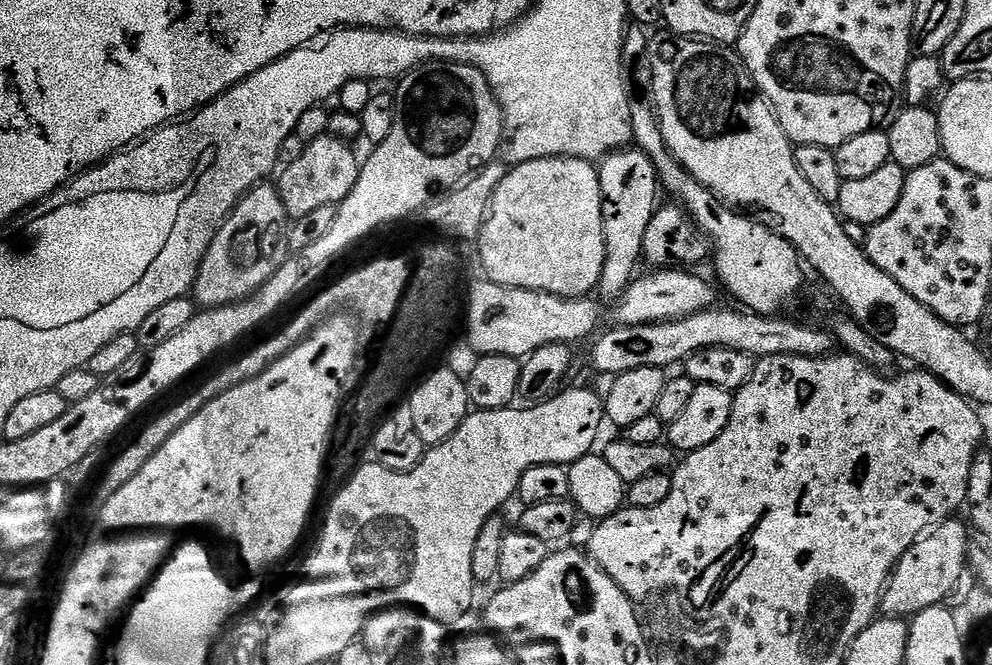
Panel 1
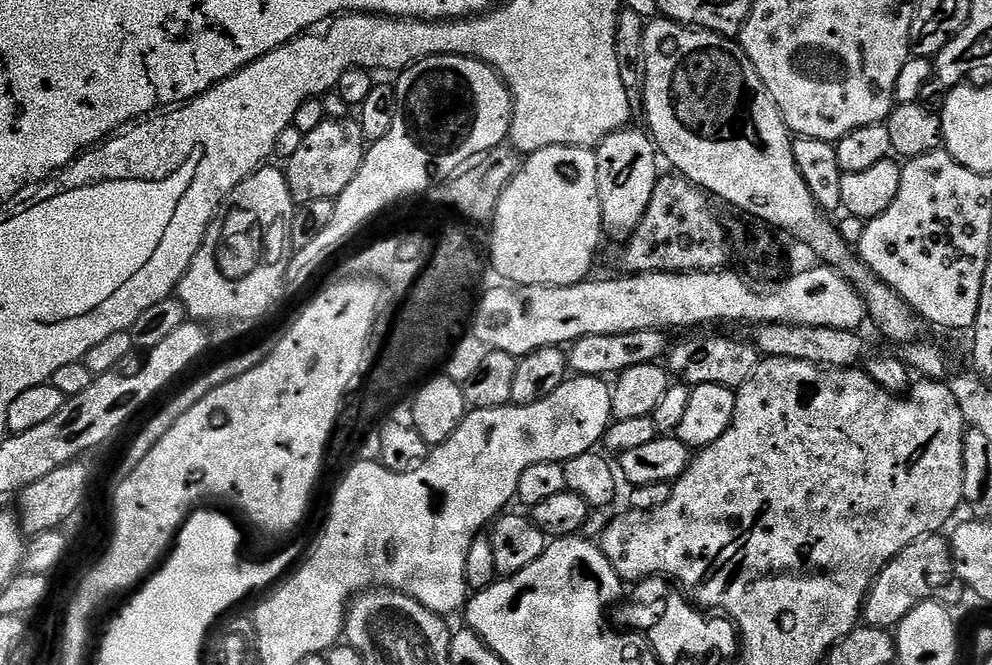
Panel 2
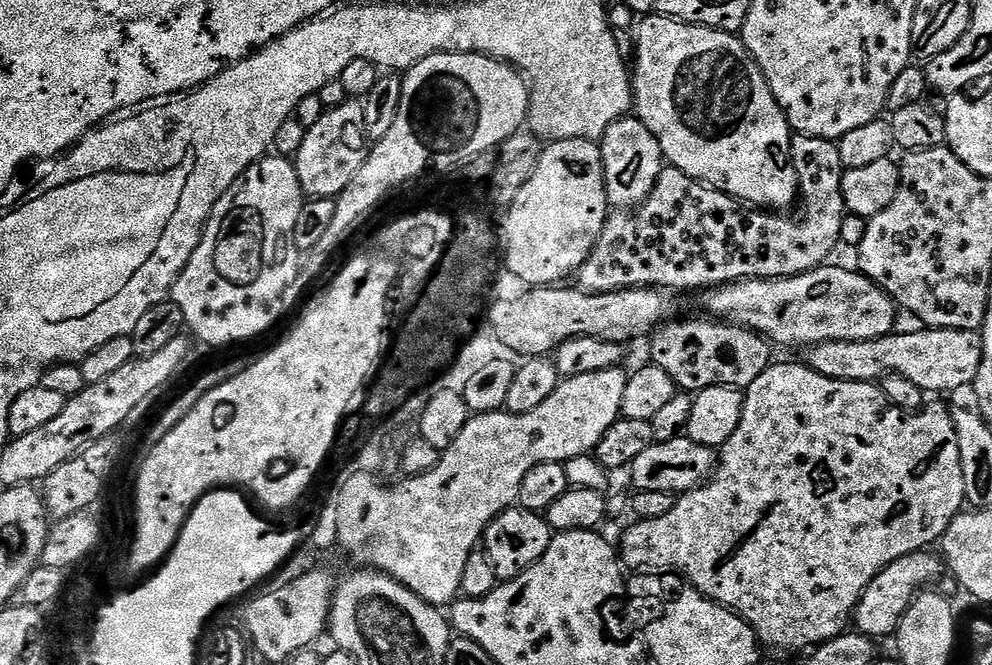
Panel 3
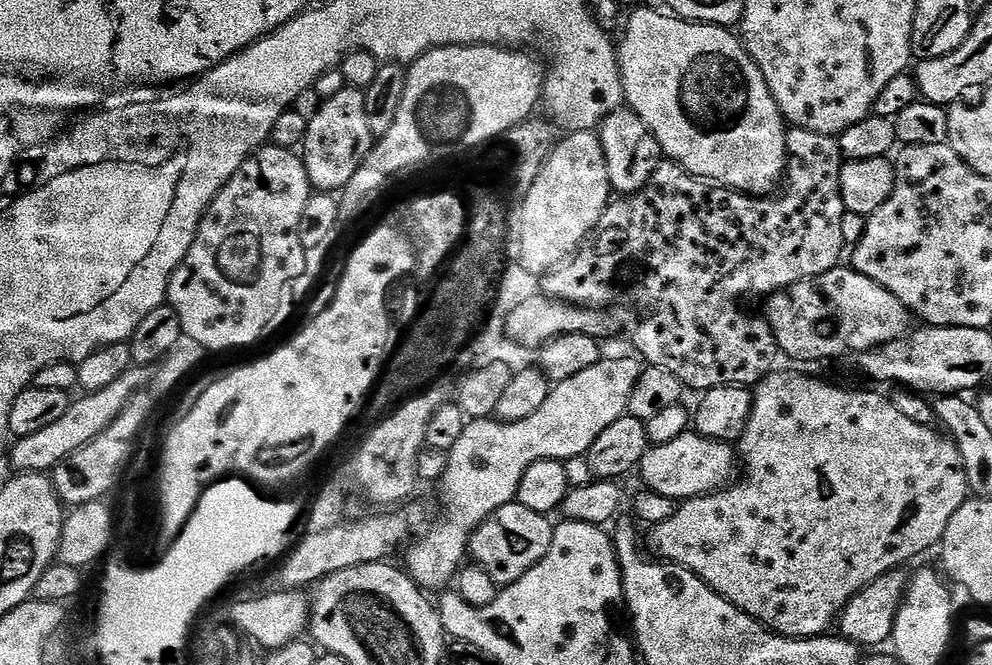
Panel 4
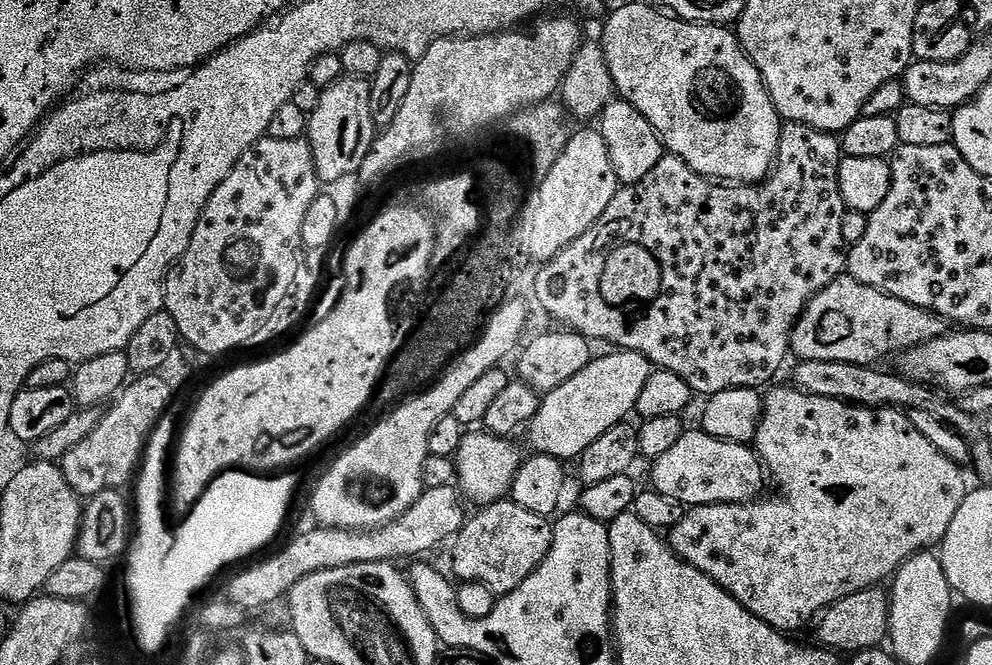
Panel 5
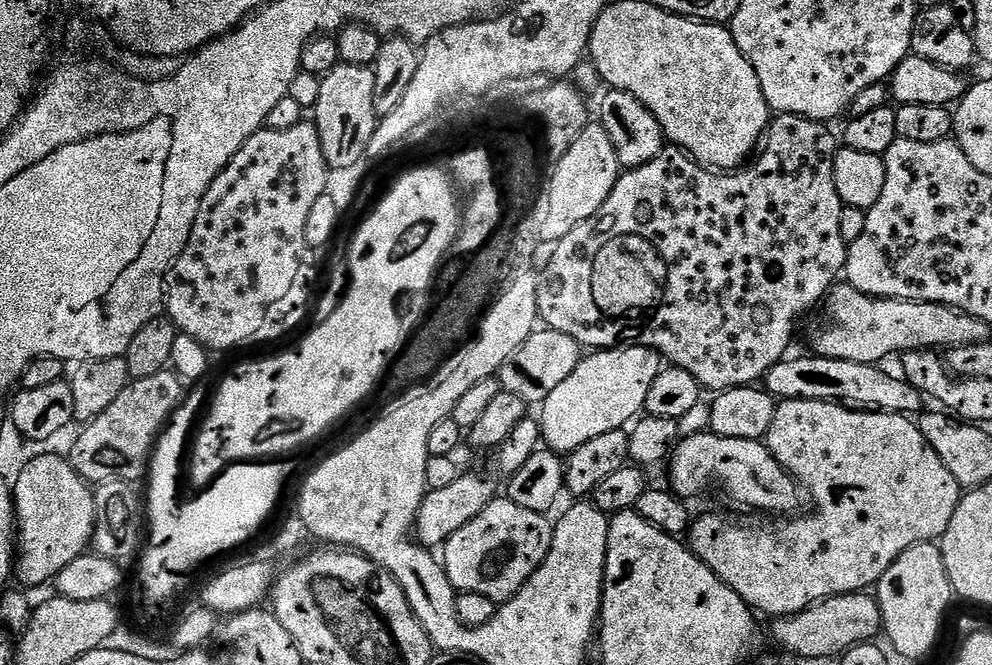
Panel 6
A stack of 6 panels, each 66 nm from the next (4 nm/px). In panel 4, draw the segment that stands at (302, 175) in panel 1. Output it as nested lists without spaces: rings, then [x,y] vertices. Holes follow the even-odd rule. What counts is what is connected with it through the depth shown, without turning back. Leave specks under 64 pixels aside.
[[[351,86],[341,87],[341,92],[336,92],[332,97],[321,103],[318,114],[308,121],[306,138],[302,145],[302,155],[306,174],[310,178],[313,189],[316,192],[339,193],[354,178],[358,166],[362,166],[364,159],[372,153],[374,138],[370,134],[370,125],[366,122],[366,98],[361,89]]]

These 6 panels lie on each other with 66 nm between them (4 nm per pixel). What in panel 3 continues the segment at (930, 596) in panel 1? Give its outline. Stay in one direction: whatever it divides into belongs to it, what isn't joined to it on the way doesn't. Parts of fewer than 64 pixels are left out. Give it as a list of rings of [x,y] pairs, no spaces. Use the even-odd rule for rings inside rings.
[[[932,550],[915,552],[906,558],[898,558],[898,562],[886,566],[886,570],[879,572],[874,578],[874,582],[870,582],[870,586],[866,586],[866,590],[858,602],[854,613],[855,631],[873,638],[888,635],[891,637],[899,629],[900,620],[917,595],[929,586],[935,585],[932,583],[940,575],[945,575],[946,565],[943,559],[937,553],[935,556],[934,553],[935,551]]]

